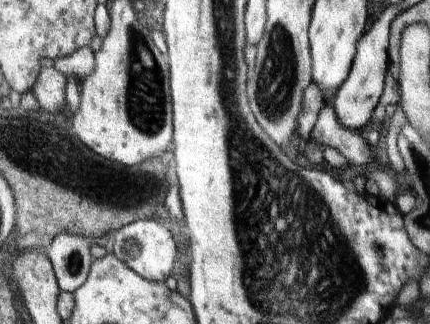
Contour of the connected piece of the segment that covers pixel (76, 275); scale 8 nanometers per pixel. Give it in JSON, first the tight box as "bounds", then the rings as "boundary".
{"bounds":[46,231,94,293],"boundary":[[[66,231],[58,234],[47,247],[46,254],[52,264],[55,278],[61,291],[74,293],[86,281],[89,269],[94,263],[94,258],[89,251],[90,242],[91,239]]]}

